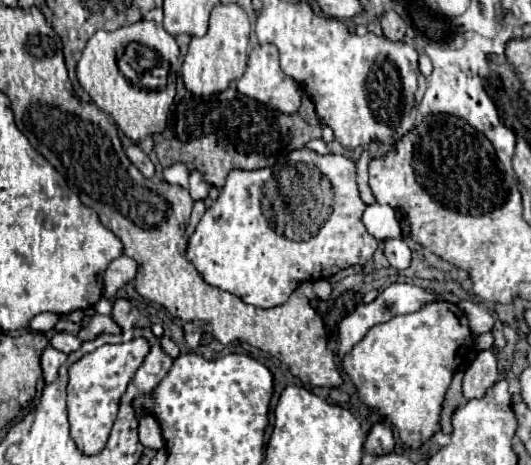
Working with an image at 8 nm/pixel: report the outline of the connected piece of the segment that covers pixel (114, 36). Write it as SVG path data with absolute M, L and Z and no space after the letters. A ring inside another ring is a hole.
M140 20L114 32L98 30L88 40L82 58L78 60L76 76L94 104L112 116L116 126L132 142L140 142L146 136L162 132L166 128L168 108L174 98L174 88L168 88L170 60L178 58L178 54L180 50L174 36L170 36L156 22ZM128 66L136 74L132 80L128 76Z

